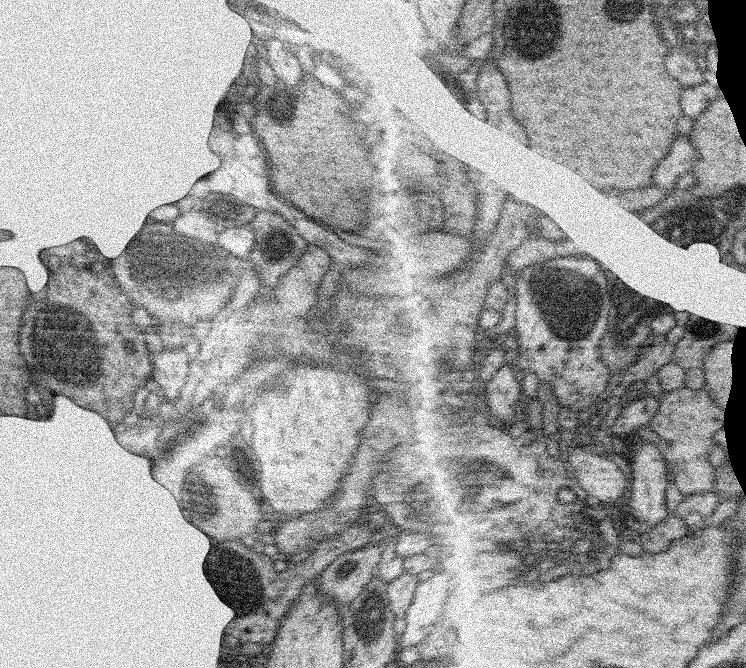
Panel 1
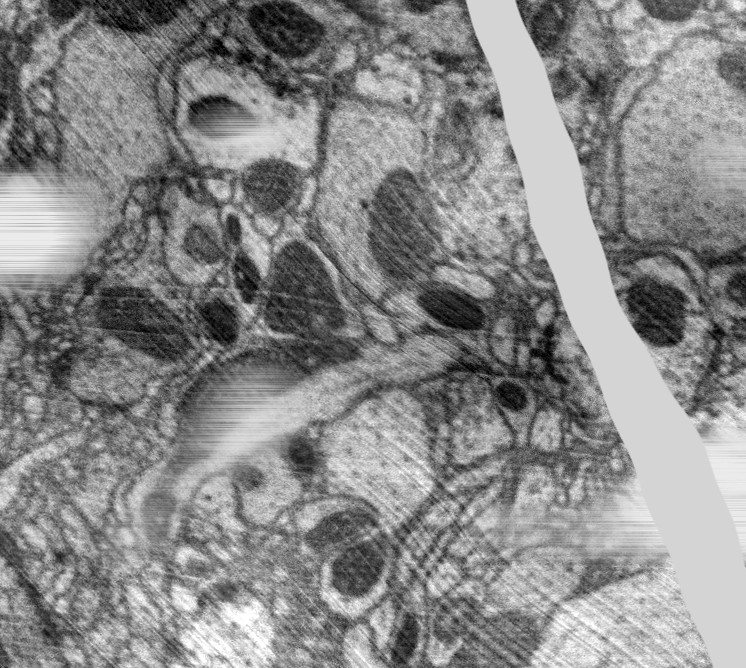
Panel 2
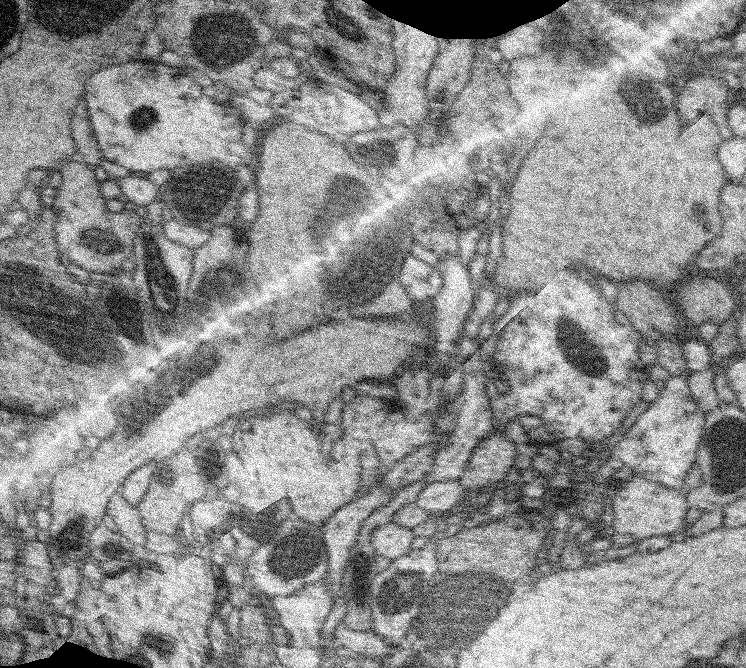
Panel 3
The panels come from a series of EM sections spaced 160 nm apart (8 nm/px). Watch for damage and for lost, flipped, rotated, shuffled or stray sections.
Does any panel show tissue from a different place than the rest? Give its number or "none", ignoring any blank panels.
none

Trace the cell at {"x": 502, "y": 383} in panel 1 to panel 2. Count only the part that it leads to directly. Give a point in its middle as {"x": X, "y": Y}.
{"x": 546, "y": 432}

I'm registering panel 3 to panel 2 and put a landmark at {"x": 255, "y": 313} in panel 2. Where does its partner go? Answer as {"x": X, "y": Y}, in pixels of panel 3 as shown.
{"x": 171, "y": 317}

